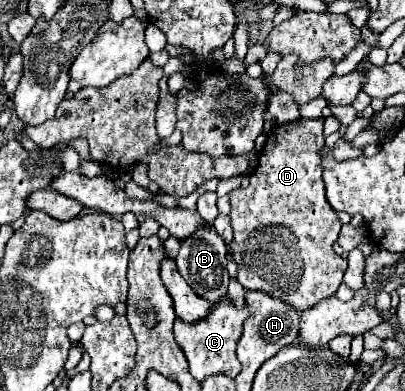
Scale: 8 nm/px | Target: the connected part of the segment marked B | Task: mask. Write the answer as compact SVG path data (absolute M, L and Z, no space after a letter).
M203 225L201 229L197 229L197 233L193 233L191 237L181 241L181 249L177 253L177 269L183 275L183 279L189 283L189 287L203 299L207 301L217 301L227 293L227 283L229 283L229 275L227 275L227 259L225 259L227 247L223 243L223 239L217 235L217 231L209 225Z

